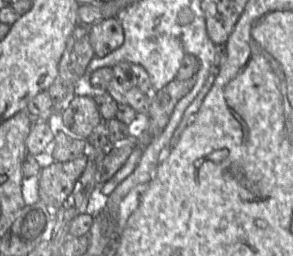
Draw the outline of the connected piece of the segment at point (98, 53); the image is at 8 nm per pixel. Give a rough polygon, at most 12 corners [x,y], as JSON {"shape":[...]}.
{"shape":[[111,17],[89,27],[96,57],[124,42],[124,31]]}

